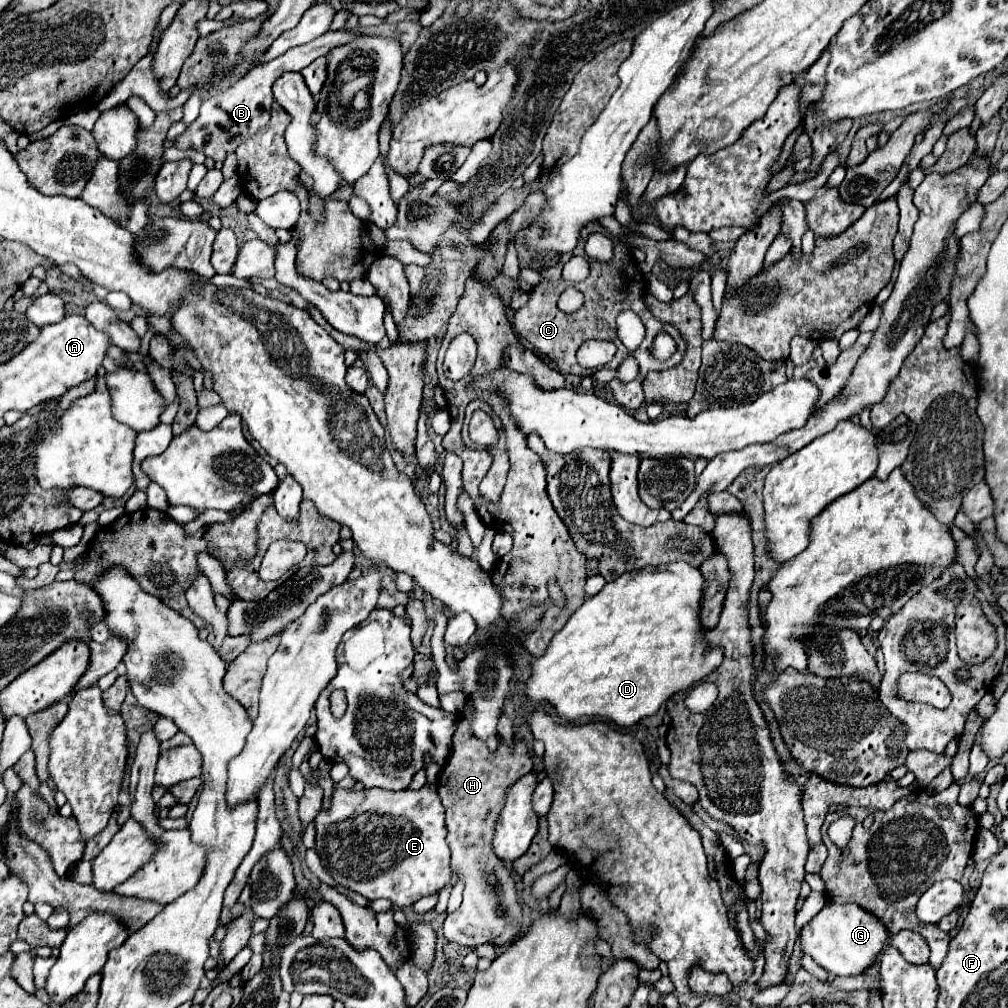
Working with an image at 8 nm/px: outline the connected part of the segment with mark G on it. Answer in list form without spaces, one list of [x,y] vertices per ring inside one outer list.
[[[832,903],[824,907],[800,933],[802,951],[810,955],[822,969],[836,977],[860,975],[866,969],[870,969],[878,961],[878,955],[886,949],[888,939],[890,933],[886,925],[878,917],[874,917],[872,913],[864,911],[854,903]]]

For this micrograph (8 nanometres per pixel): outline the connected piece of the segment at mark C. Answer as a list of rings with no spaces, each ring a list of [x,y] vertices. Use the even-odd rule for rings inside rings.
[[[616,241],[614,245],[614,257],[610,259],[610,267],[590,267],[590,277],[578,285],[574,285],[576,289],[580,289],[584,293],[584,305],[582,309],[574,311],[572,315],[566,315],[562,313],[558,307],[556,307],[556,301],[562,293],[562,289],[568,287],[568,281],[562,279],[562,267],[568,259],[558,259],[556,265],[556,271],[548,271],[548,281],[542,281],[540,285],[536,285],[532,291],[530,291],[530,301],[516,311],[514,315],[514,329],[518,335],[526,337],[526,341],[534,347],[534,351],[546,355],[560,373],[568,375],[568,363],[576,363],[576,351],[580,349],[580,343],[584,343],[586,339],[604,339],[604,341],[612,341],[618,351],[614,355],[614,361],[608,363],[610,369],[618,369],[622,365],[622,361],[630,355],[630,351],[622,345],[622,341],[618,339],[616,335],[616,317],[620,311],[634,311],[644,327],[646,327],[646,337],[644,341],[640,343],[640,347],[634,351],[634,357],[638,361],[638,377],[630,383],[624,383],[620,379],[616,379],[616,391],[614,391],[614,379],[608,383],[608,391],[612,391],[614,399],[626,407],[626,409],[638,409],[644,401],[644,393],[642,393],[642,381],[644,381],[644,375],[650,373],[650,371],[662,371],[662,369],[668,369],[672,365],[676,365],[684,353],[686,353],[686,345],[684,345],[684,339],[680,337],[680,333],[672,327],[672,325],[664,325],[660,323],[658,319],[654,319],[650,315],[650,311],[646,309],[644,305],[644,293],[646,293],[646,283],[644,283],[644,277],[640,275],[634,259],[628,255],[628,249],[622,241]],[[602,279],[602,287],[598,287],[598,281]],[[658,333],[668,333],[674,341],[676,341],[676,353],[666,359],[666,361],[658,361],[652,357],[652,345],[654,345],[654,337]]]

